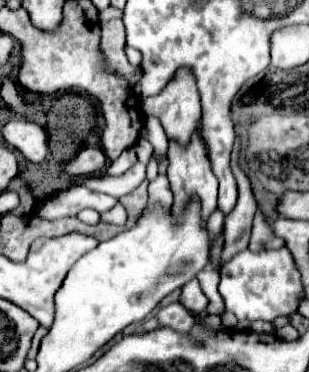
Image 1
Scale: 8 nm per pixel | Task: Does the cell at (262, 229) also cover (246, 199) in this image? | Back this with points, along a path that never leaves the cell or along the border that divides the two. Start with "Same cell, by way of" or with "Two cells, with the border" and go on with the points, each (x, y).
Two cells, with the border (248, 248), (250, 243), (250, 236), (252, 233), (252, 224), (254, 221), (254, 216), (256, 210), (258, 209)

